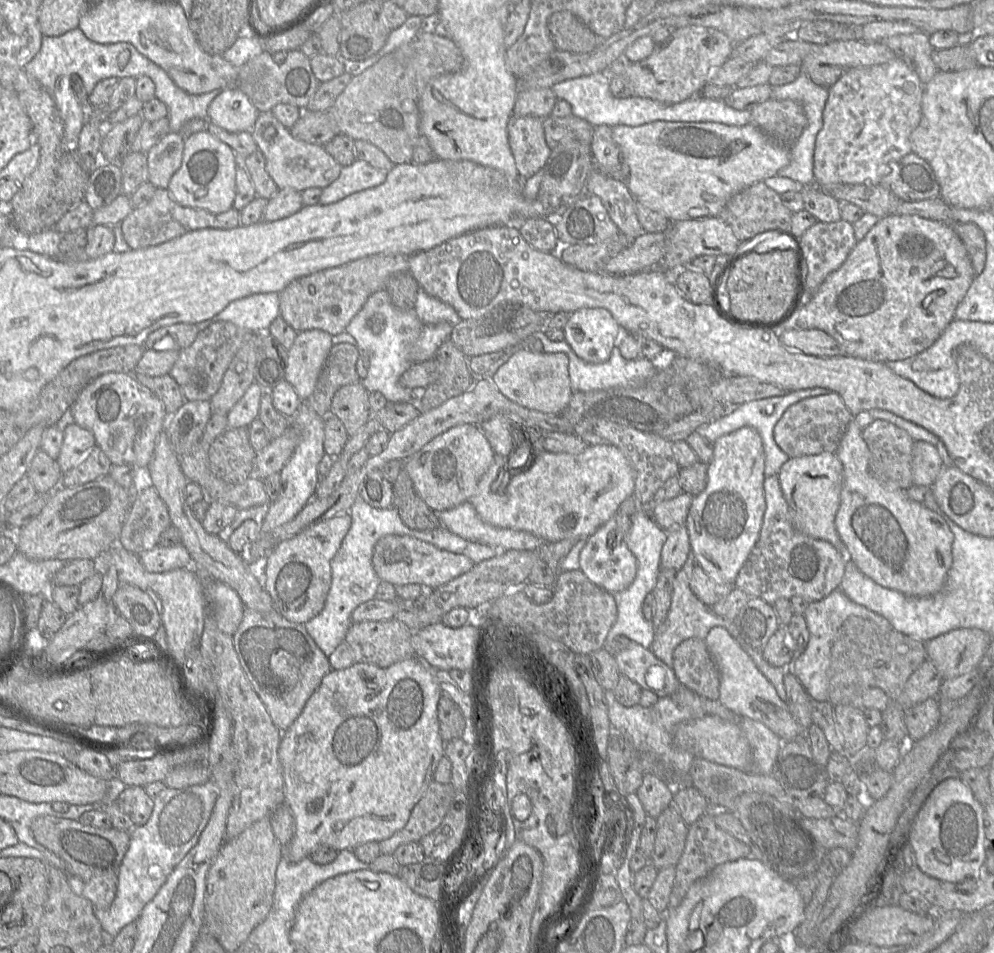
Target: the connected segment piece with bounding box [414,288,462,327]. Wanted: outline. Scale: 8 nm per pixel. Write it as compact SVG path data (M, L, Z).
M421 288L417 292L414 308L424 325L448 322L454 327L462 320L451 305L428 295Z

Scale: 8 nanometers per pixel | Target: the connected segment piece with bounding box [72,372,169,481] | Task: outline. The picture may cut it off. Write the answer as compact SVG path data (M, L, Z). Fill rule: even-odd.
M110 372L96 377L80 393L72 406L74 423L89 429L96 444L109 458L112 465L128 464L136 469L147 469L145 476L149 481L149 463L153 456L157 437L165 430L169 415L163 402L148 387L142 385L131 373Z

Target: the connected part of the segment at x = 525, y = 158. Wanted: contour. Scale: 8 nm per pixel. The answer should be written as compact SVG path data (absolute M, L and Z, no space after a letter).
M512 115L508 140L521 179L528 179L546 165L551 149L546 143L543 119Z

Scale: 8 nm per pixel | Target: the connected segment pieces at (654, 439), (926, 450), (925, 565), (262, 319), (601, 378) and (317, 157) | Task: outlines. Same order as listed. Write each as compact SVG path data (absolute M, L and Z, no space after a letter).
M609 420L598 421L593 431L608 440L610 444L617 446L626 456L635 475L634 497L641 503L652 503L658 489L669 478L678 476L681 467L673 453L672 441L656 433L644 432Z
M915 441L912 447L912 483L931 487L941 469L942 460L936 446L923 441Z
M854 420L849 423L835 454L843 465L843 485L835 528L845 545L847 559L877 584L906 596L922 598L938 593L953 562L954 535L946 522L923 503L911 500L906 490L890 489L870 473L871 453L862 437L862 429Z
M260 293L231 302L219 314L196 326L202 331L217 322L231 322L250 332L265 333L279 316L279 293Z
M538 331L534 333L533 336L542 342L545 352L562 352L567 355L569 359L568 372L573 392L604 390L615 387L641 387L649 381L657 370L653 362L648 358L639 357L634 360L625 359L616 346L613 348L611 356L607 361L603 363L590 363L580 358L565 340L552 341L546 336L544 331Z
M272 111L260 112L250 132L266 160L266 170L279 190L293 189L303 192L309 188L324 189L340 175L342 166L325 150L324 146L295 139Z

